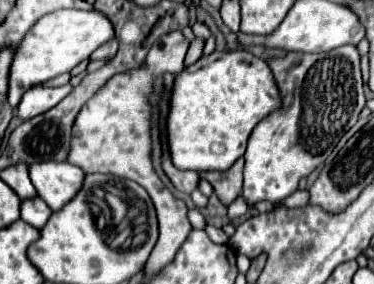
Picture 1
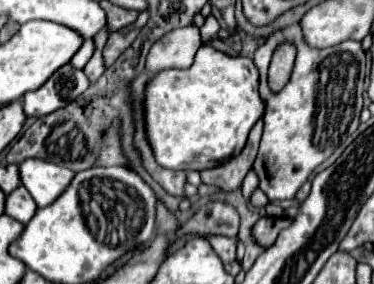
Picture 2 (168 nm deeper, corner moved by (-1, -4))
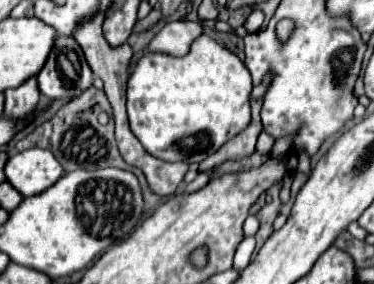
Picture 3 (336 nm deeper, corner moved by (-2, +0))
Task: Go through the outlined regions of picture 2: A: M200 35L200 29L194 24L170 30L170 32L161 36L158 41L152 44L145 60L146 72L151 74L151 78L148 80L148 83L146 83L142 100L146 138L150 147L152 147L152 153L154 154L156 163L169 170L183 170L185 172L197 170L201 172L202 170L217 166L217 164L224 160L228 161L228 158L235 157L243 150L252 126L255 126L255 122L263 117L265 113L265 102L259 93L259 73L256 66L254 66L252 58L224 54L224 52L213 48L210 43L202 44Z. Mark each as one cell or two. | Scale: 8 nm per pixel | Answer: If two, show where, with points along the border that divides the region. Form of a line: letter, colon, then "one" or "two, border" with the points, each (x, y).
A: two, border (203, 44), (196, 51), (193, 61), (187, 67), (170, 67), (160, 69), (151, 74)

